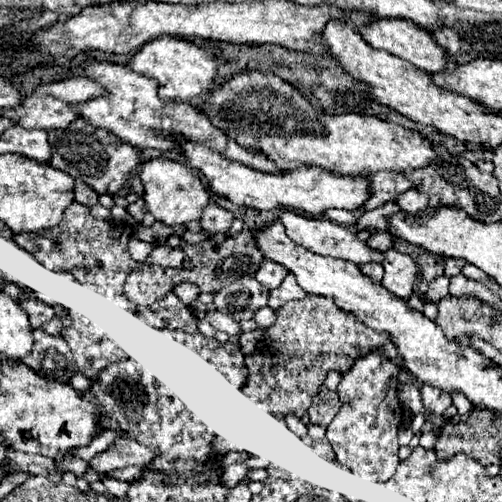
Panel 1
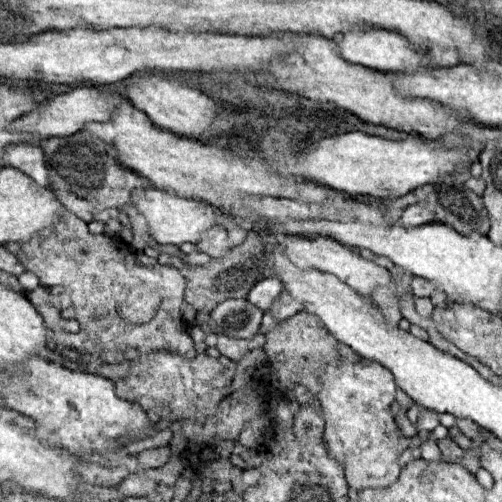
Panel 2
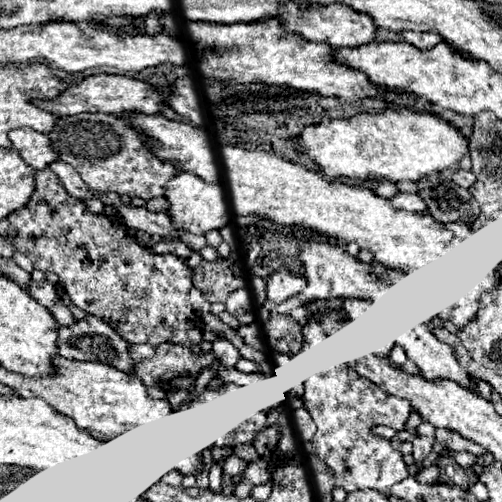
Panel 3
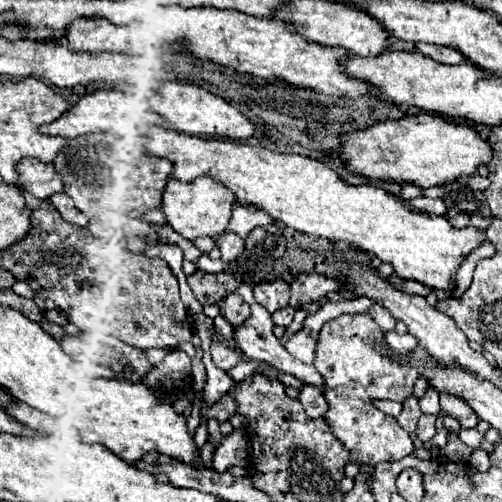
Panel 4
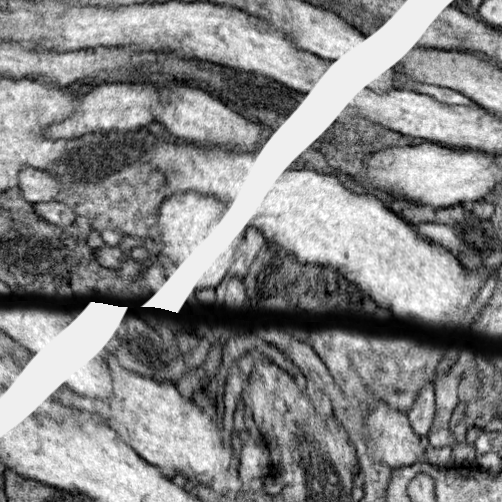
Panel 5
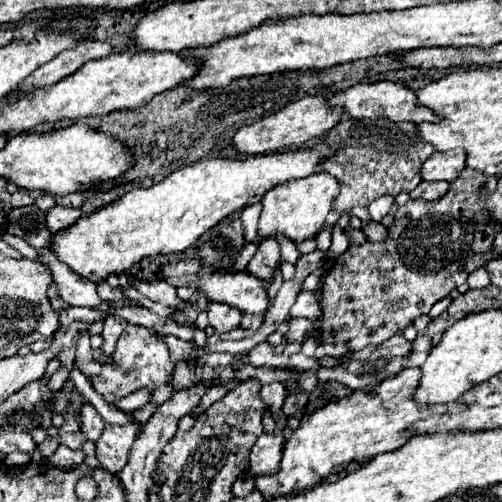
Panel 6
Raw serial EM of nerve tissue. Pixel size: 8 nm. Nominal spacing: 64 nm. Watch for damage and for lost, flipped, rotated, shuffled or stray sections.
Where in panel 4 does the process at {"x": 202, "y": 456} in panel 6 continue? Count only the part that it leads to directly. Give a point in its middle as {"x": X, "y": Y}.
{"x": 297, "y": 461}

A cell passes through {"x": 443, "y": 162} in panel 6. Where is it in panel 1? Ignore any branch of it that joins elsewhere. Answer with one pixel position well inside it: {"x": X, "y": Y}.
{"x": 33, "y": 144}

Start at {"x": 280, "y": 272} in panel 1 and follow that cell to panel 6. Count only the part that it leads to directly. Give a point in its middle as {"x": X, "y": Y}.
{"x": 222, "y": 320}

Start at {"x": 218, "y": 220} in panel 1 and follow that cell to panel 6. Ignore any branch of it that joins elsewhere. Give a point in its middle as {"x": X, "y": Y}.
{"x": 266, "y": 259}

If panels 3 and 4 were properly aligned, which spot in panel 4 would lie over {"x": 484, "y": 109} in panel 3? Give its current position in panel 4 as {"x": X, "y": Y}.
{"x": 500, "y": 119}

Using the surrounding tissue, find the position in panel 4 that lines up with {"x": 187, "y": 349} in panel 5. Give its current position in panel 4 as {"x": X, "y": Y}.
{"x": 162, "y": 359}

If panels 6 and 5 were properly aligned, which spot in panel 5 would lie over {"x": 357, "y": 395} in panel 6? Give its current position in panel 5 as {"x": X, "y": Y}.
{"x": 173, "y": 392}

